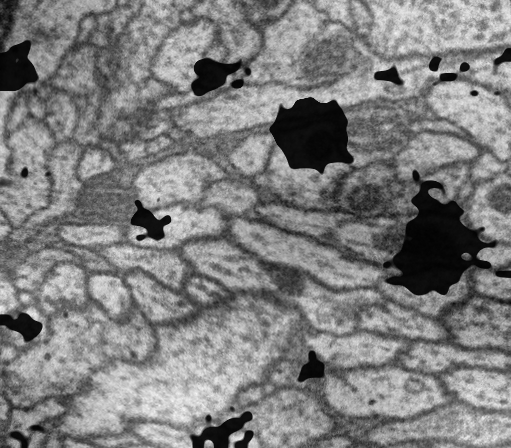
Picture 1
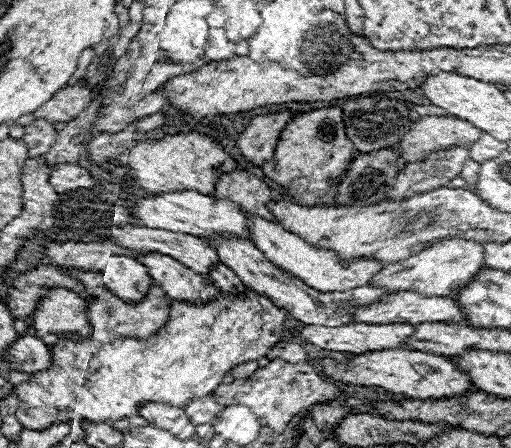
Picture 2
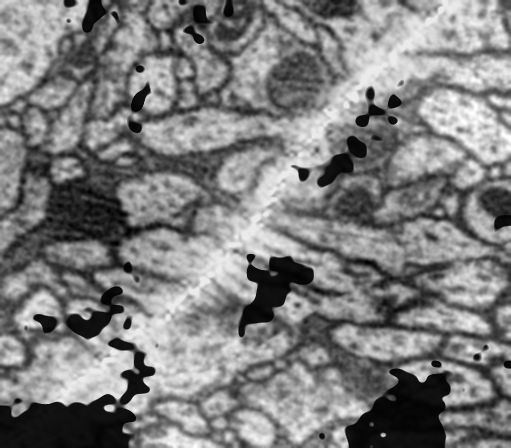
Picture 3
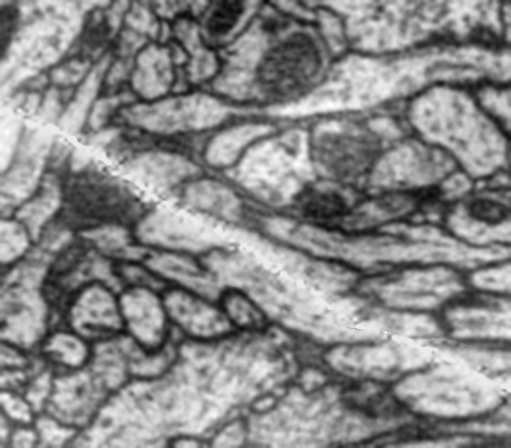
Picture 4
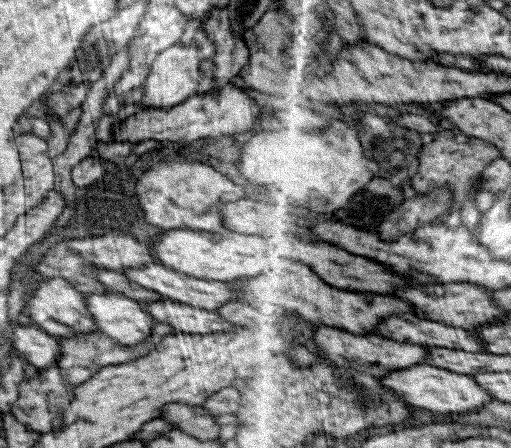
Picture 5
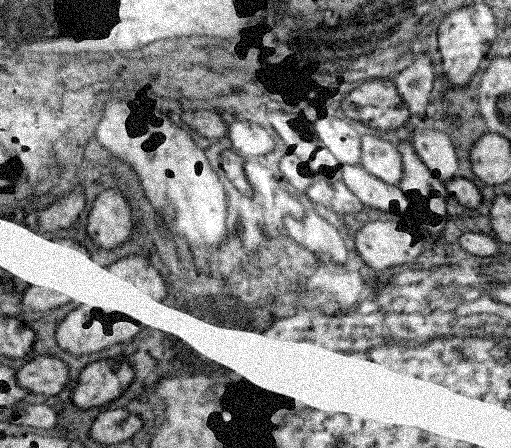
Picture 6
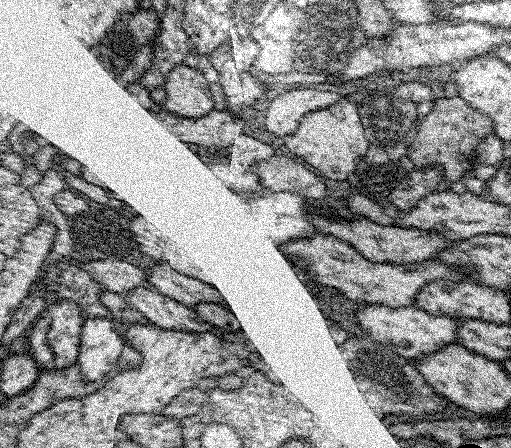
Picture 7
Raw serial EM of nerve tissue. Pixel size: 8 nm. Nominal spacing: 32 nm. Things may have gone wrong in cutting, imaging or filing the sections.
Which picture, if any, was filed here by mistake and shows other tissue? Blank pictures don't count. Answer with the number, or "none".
6

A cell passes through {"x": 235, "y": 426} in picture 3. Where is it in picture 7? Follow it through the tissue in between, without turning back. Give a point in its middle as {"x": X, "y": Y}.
{"x": 219, "y": 440}

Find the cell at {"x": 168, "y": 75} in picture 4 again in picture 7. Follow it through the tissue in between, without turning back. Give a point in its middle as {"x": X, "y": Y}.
{"x": 188, "y": 90}

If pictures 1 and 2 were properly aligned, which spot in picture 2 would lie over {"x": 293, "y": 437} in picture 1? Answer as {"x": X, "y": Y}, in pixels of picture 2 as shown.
{"x": 286, "y": 402}

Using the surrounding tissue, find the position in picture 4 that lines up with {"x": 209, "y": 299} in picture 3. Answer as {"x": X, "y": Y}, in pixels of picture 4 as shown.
{"x": 239, "y": 310}

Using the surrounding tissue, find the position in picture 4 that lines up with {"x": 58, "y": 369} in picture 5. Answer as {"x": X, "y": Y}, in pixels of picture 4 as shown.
{"x": 91, "y": 372}

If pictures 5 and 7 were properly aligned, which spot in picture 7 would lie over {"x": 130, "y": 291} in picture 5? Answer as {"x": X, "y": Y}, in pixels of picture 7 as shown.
{"x": 117, "y": 310}

